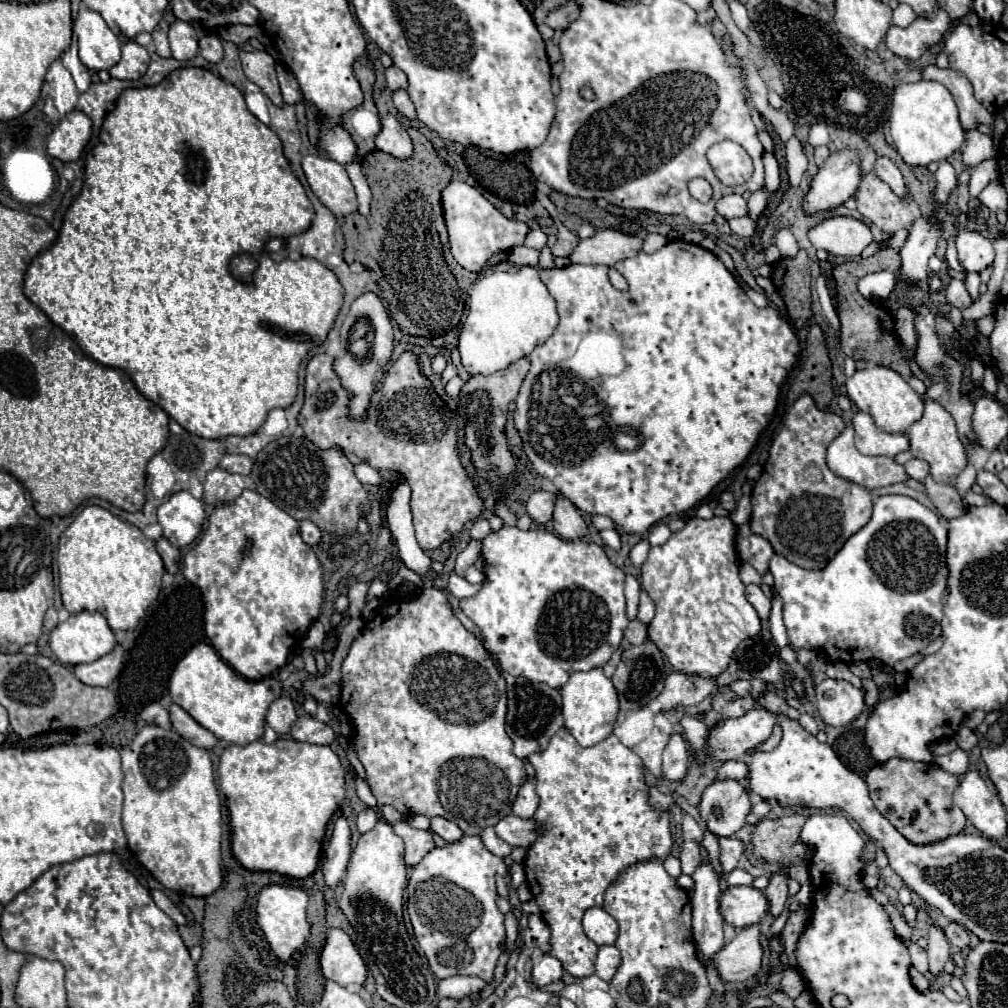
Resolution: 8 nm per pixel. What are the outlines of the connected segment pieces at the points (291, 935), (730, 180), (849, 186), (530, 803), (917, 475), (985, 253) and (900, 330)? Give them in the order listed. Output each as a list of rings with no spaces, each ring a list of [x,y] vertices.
[[[270,884],[256,896],[256,924],[262,930],[266,942],[270,944],[274,956],[280,962],[288,962],[296,952],[304,950],[310,936],[310,924],[306,918],[308,894],[300,887],[286,884]]]
[[[718,142],[708,150],[710,164],[722,182],[728,186],[744,184],[752,176],[752,162],[746,150],[738,148],[736,142]]]
[[[836,150],[820,166],[804,200],[808,214],[832,210],[854,196],[860,184],[860,158],[854,150]]]
[[[528,778],[513,804],[512,814],[529,819],[533,817],[536,808],[538,808],[538,796],[536,796],[536,790],[534,790],[534,778]]]
[[[912,458],[904,466],[906,466],[906,472],[910,474],[910,478],[920,480],[920,482],[930,474],[930,464],[926,460],[920,460],[920,458]]]
[[[960,232],[956,236],[956,250],[966,272],[982,272],[994,262],[994,246],[980,232]]]
[[[906,307],[899,308],[895,313],[895,328],[900,340],[908,350],[916,347],[917,337],[914,328],[913,311]]]

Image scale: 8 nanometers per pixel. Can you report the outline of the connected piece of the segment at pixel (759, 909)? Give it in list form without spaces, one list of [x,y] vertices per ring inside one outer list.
[[[736,886],[720,896],[720,912],[728,924],[742,928],[764,920],[770,912],[770,902],[754,886]]]

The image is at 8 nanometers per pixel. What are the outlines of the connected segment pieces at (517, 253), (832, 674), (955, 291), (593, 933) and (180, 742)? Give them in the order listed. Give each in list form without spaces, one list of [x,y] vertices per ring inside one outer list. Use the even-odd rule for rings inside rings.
[[[516,246],[508,254],[508,260],[518,266],[538,266],[538,254],[540,254],[538,250],[532,250],[528,246]]]
[[[844,662],[828,663],[826,668],[826,675],[829,678],[846,680],[852,685],[858,686],[860,689],[863,687],[862,680],[859,677],[855,676],[850,671],[849,666]]]
[[[952,280],[948,286],[946,286],[946,300],[948,300],[948,304],[952,304],[952,306],[956,306],[956,308],[960,308],[960,310],[964,310],[964,308],[968,308],[968,306],[972,306],[974,304],[974,300],[972,300],[972,296],[968,294],[968,290],[964,288],[964,282],[962,280]]]
[[[588,908],[582,926],[586,936],[598,946],[614,944],[618,938],[618,922],[604,908]]]
[[[150,724],[122,748],[122,772],[122,824],[136,858],[170,890],[202,898],[216,892],[222,886],[222,805],[208,750]]]

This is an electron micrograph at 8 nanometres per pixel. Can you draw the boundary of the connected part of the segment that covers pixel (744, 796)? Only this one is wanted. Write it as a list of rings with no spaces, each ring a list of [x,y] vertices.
[[[714,780],[702,794],[700,814],[708,828],[722,836],[734,836],[750,814],[750,794],[738,780]]]

